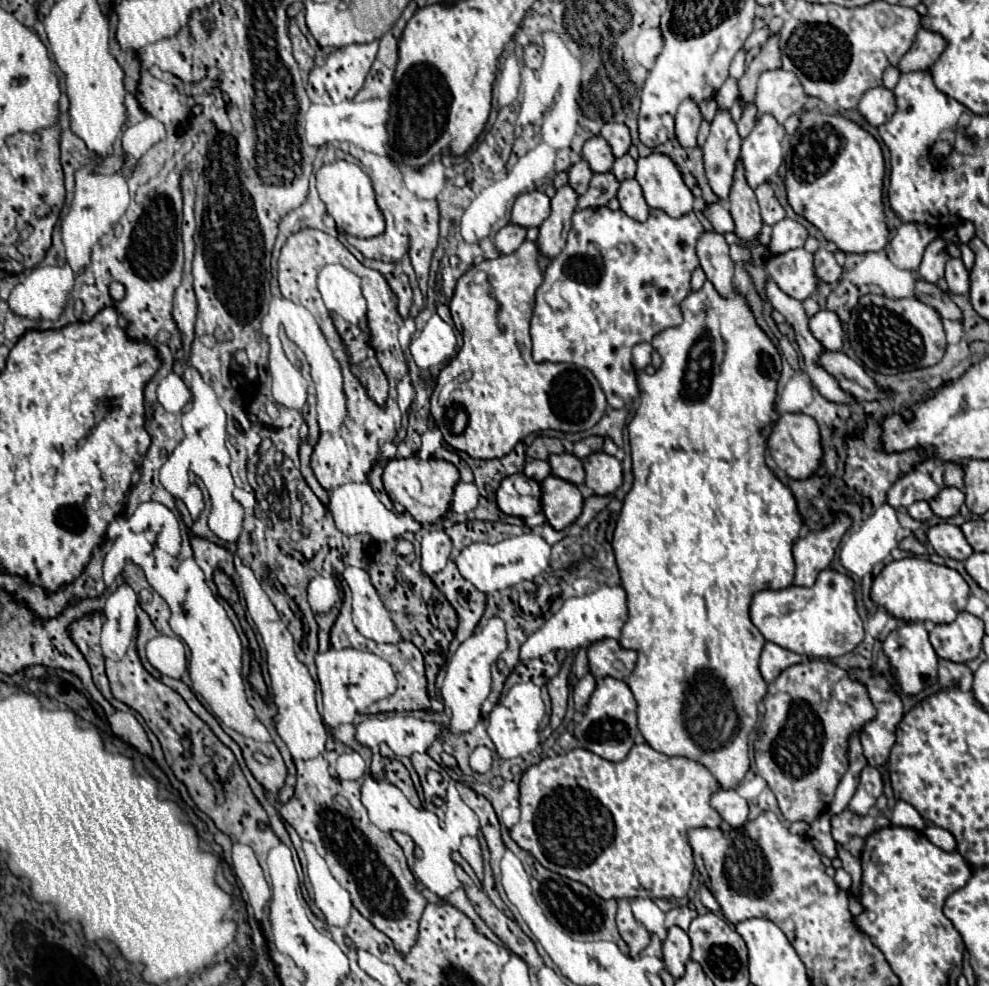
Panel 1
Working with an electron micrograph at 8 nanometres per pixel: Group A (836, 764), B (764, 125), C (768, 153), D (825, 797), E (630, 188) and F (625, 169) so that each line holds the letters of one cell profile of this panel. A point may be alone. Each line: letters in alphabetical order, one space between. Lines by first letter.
A D
B C
E
F

